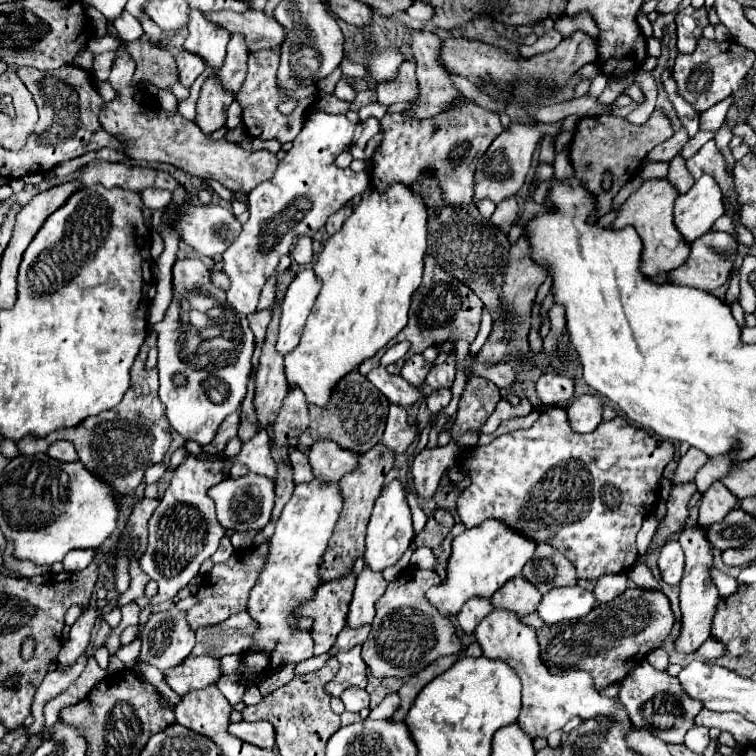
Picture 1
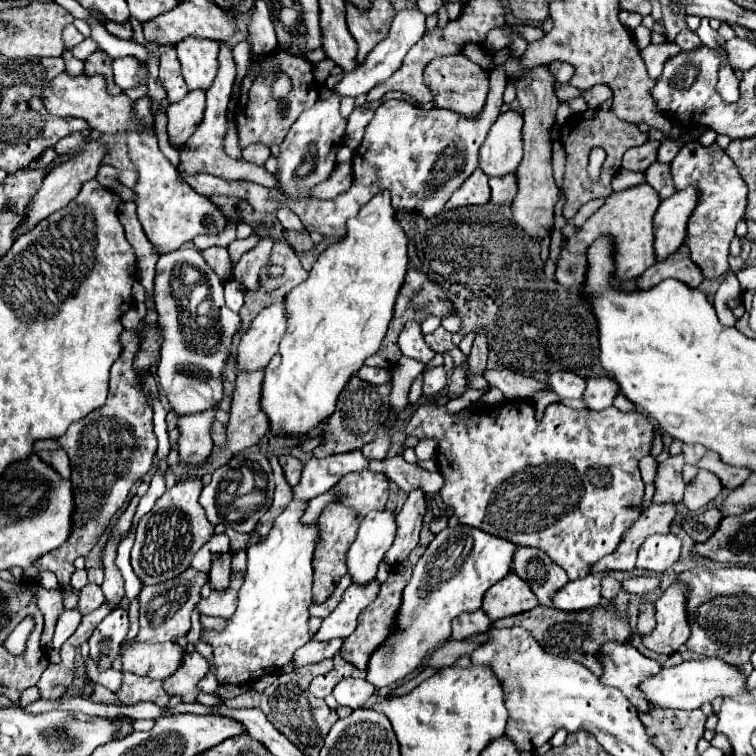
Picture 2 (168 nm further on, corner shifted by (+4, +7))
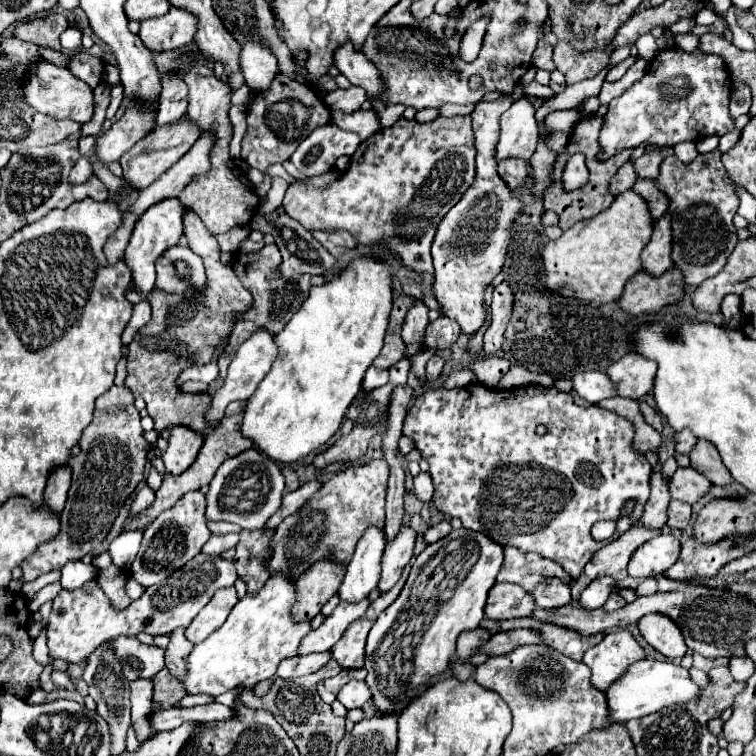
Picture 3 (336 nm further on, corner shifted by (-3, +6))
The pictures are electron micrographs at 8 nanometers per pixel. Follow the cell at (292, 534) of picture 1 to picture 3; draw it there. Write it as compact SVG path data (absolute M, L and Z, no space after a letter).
M286 574L270 576L258 594L246 594L244 598L240 598L240 602L232 608L230 616L226 618L226 622L218 630L214 630L204 642L194 646L194 650L188 658L188 674L182 680L186 692L188 694L204 692L204 694L220 696L220 694L228 692L230 688L236 688L236 686L250 688L260 680L272 678L282 660L298 654L300 642L312 630L310 622L296 622L292 618L294 604L296 604L296 580L288 578Z

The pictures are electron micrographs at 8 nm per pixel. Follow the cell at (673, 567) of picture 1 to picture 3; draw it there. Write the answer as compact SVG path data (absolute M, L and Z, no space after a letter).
M662 534L658 538L652 538L650 542L644 542L632 554L632 562L628 564L628 574L640 580L664 574L680 556L680 550L674 548L676 544L680 542L672 534Z

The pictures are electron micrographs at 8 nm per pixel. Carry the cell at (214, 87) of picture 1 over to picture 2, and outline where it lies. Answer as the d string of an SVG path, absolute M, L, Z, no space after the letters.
M193 91L179 103L167 107L167 133L173 147L185 145L193 135L195 125L201 123L201 113L205 111L205 93Z

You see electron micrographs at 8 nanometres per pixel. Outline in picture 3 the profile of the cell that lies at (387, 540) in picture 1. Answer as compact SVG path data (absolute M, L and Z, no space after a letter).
M370 526L358 540L356 552L346 570L346 578L338 590L342 600L360 602L368 598L368 594L378 586L384 548L386 548L384 530Z

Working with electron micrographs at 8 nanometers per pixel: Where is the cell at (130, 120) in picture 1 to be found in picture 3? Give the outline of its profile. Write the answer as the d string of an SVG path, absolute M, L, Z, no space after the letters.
M40 62L38 66L32 66L28 72L28 80L24 84L24 96L32 108L36 108L42 114L48 114L56 120L76 120L80 124L90 122L94 116L94 92L86 86L86 82L80 82L80 78L72 76L68 68L54 66L50 62Z

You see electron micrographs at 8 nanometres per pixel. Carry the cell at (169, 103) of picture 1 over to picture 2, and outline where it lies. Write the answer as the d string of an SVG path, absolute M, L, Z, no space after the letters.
M123 57L119 61L113 61L113 83L121 89L133 89L135 87L135 75L137 75L137 59L135 57Z

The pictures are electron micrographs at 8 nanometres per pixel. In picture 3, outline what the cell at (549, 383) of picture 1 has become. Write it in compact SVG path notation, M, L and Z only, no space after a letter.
M580 372L572 376L574 392L590 404L596 404L604 398L616 396L616 390L610 378L604 372Z

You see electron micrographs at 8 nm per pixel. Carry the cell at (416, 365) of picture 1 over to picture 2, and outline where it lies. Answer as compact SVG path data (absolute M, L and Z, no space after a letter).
M409 321L405 323L401 335L399 335L399 349L403 355L413 357L417 361L425 361L429 363L435 355L435 351L431 351L427 347L427 343L423 341L423 333L421 333L421 325L417 321Z

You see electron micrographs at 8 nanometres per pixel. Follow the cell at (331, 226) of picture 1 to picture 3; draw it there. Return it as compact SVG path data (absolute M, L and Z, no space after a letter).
M438 116L436 120L426 124L400 118L396 126L390 126L388 130L378 130L372 138L364 140L356 150L356 154L352 154L350 168L346 170L346 174L336 182L332 182L332 186L328 188L310 188L300 184L290 186L282 206L286 208L286 214L296 222L300 222L306 230L348 230L362 244L384 240L404 260L406 266L422 272L424 304L441 314L436 298L432 298L430 294L430 278L434 274L430 244L436 234L438 222L474 182L476 176L474 156L476 148L474 148L470 116L454 116L454 118Z

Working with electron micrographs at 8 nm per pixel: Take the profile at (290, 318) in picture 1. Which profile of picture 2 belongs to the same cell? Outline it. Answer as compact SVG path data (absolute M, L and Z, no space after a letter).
M285 303L263 309L241 335L237 347L237 371L249 373L263 369L277 353L281 333L285 333Z

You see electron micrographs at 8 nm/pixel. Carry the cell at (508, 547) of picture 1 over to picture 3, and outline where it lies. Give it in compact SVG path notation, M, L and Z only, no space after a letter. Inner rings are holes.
M466 528L452 530L442 540L428 544L416 558L400 596L378 616L368 634L366 684L380 712L398 714L418 696L420 686L448 668L448 660L456 652L456 636L462 630L476 628L484 618L486 594L496 582L502 558L504 548L500 544ZM448 586L452 592L444 602L442 592Z

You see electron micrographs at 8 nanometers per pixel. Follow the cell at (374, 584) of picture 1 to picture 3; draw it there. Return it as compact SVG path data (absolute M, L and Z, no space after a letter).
M370 600L364 602L340 602L336 610L324 620L324 624L318 630L312 630L300 644L298 654L312 654L312 652L328 652L336 640L342 638L344 630L362 618L370 606Z

